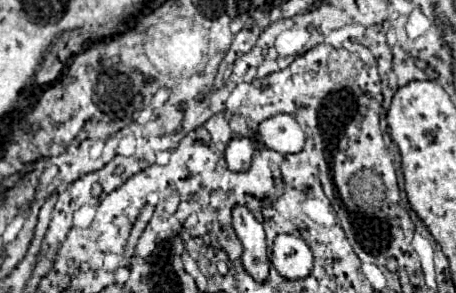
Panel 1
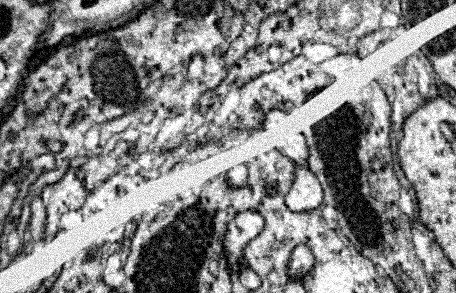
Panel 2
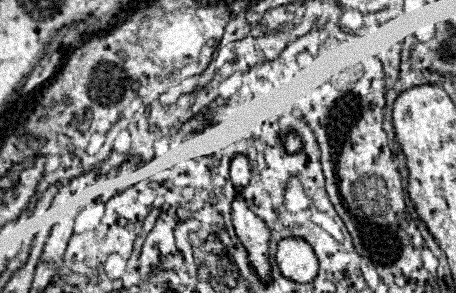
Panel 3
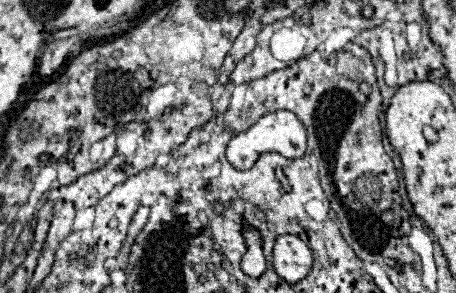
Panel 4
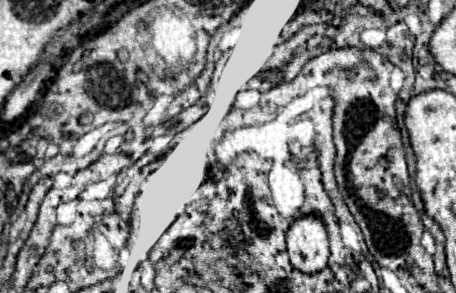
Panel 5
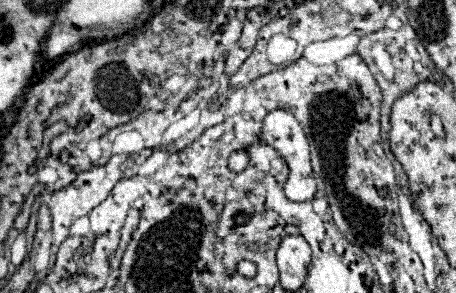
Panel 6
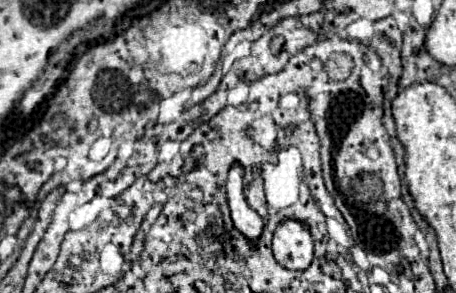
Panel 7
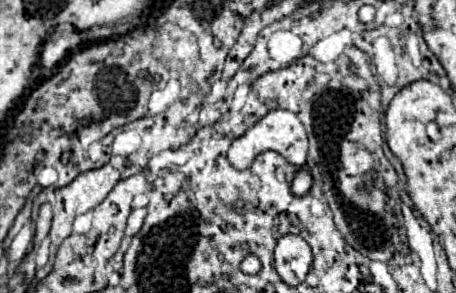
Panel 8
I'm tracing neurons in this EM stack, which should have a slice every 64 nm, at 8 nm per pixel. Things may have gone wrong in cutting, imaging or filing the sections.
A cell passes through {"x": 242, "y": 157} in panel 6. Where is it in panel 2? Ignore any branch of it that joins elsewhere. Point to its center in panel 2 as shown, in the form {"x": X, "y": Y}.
{"x": 238, "y": 174}

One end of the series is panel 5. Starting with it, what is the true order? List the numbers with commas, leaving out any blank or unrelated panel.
5, 7, 3, 1, 4, 8, 6, 2

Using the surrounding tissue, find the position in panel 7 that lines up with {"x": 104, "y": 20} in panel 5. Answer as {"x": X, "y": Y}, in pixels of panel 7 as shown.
{"x": 114, "y": 27}

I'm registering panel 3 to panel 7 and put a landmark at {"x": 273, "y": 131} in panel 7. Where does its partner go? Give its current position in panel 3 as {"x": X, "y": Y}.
{"x": 278, "y": 139}

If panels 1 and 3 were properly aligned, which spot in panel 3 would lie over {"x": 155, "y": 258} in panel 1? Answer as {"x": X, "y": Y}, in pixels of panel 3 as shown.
{"x": 159, "y": 264}

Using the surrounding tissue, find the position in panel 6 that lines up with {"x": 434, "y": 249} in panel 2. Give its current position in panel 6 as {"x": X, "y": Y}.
{"x": 432, "y": 245}

